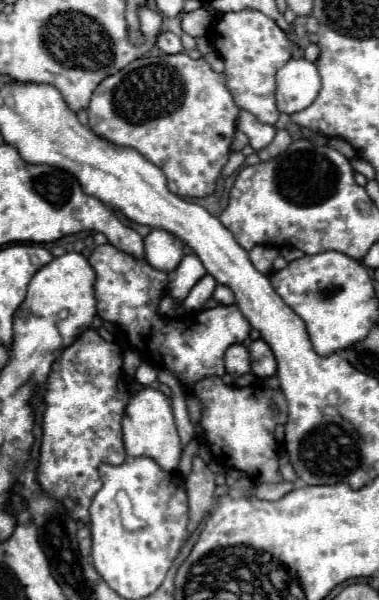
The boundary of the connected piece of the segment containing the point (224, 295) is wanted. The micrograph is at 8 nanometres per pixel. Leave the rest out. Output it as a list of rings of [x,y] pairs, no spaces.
[[[216,286],[216,290],[214,290],[214,300],[218,302],[218,304],[232,304],[234,302],[234,294],[232,294],[232,290],[228,288],[228,286]]]

